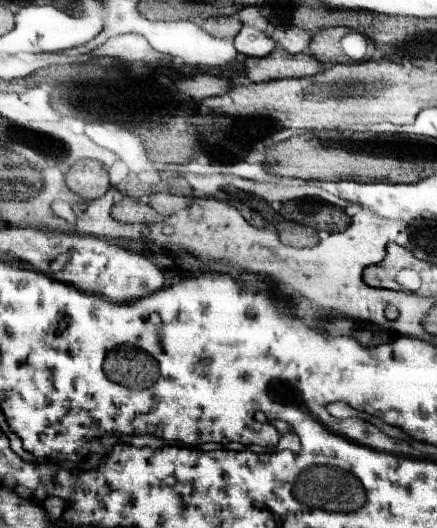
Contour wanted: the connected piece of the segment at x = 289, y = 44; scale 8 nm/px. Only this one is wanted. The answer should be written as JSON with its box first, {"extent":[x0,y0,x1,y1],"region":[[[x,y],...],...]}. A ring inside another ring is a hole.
{"extent":[272,27,312,53],"region":[[[286,27],[286,29],[276,29],[272,33],[272,39],[276,39],[276,45],[290,51],[290,53],[302,53],[308,49],[312,35],[300,27]]]}

